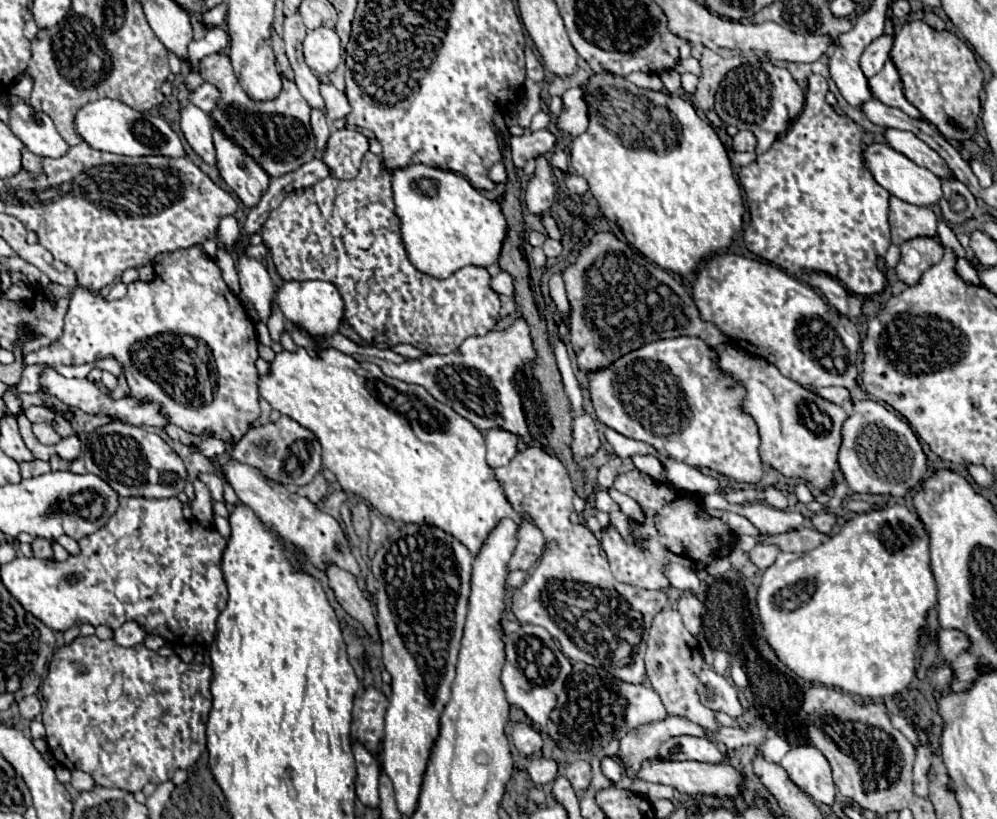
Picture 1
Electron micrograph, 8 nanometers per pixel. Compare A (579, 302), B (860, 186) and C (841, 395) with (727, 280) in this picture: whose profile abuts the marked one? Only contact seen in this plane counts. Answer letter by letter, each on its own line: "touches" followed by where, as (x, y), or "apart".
A: touches (705, 321)
B: touches (777, 266)
C: touches (832, 386)

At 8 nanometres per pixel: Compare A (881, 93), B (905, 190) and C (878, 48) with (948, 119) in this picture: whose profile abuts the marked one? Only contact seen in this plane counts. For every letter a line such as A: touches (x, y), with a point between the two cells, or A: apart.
A: touches (903, 91)
B: apart
C: touches (892, 46)

